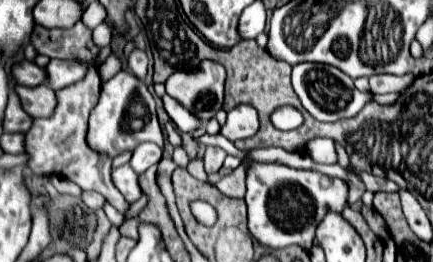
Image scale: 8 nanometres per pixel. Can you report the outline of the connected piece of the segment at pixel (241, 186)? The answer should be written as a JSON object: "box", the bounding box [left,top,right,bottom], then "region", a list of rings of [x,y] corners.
{"box":[217,165,245,197],"region":[[[239,165],[235,171],[231,171],[229,175],[221,177],[221,181],[217,183],[219,191],[227,197],[245,197],[245,175],[243,175],[243,165]]]}

